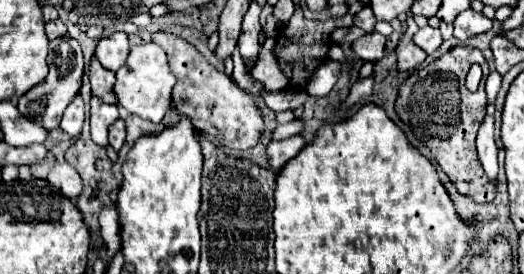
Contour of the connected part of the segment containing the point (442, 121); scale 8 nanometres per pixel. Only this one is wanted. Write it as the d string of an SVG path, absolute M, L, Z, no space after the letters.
M470 46L450 48L444 56L440 56L422 70L424 76L416 76L414 70L400 86L396 112L402 122L412 128L414 136L424 140L424 144L432 150L432 156L448 174L448 178L456 184L460 194L470 196L474 202L492 202L496 196L496 186L484 174L474 144L478 128L486 114L484 80L476 92L468 92L464 86L464 78L472 64L480 64L484 70L484 78L488 76L488 64L482 52Z

